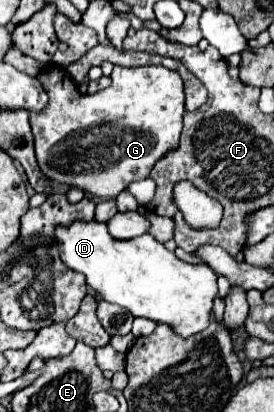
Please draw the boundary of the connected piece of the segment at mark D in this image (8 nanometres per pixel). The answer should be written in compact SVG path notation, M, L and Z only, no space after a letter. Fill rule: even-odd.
M96 219L72 221L70 225L56 225L54 235L56 235L56 247L58 247L62 263L68 269L84 273L86 285L90 289L94 289L100 299L128 309L134 317L146 317L146 319L154 319L158 323L172 325L180 337L190 337L190 335L206 329L210 311L212 311L212 301L218 295L216 273L208 265L192 265L192 263L178 259L172 251L168 251L150 233L134 237L134 239L114 239L108 233L106 223L100 223Z

